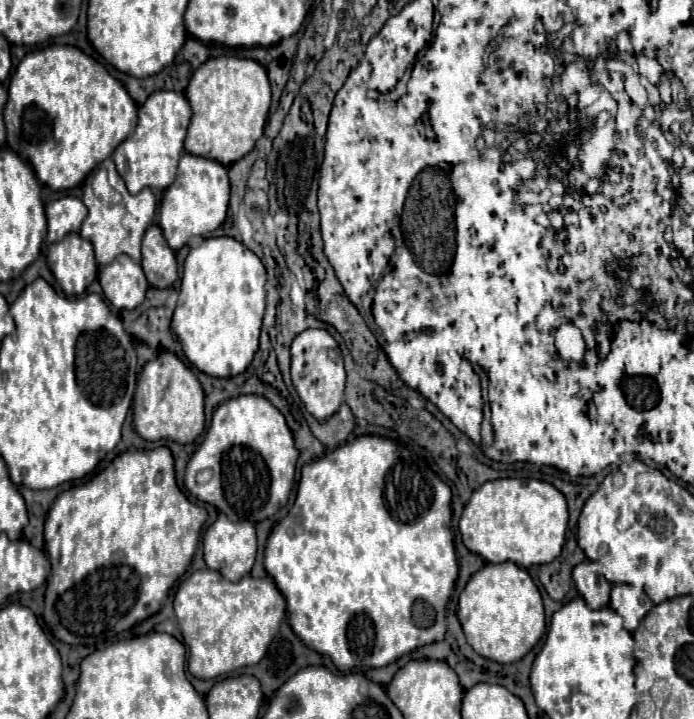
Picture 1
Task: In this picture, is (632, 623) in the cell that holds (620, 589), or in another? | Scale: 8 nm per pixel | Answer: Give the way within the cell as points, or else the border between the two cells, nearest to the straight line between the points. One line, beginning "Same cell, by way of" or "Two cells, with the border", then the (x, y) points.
Same cell, by way of (626, 591)

